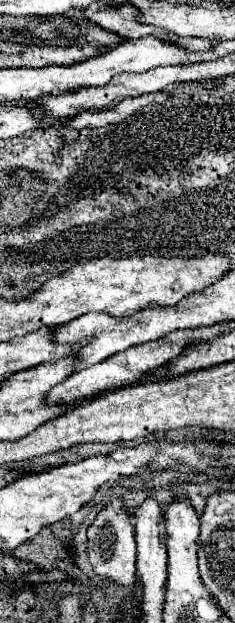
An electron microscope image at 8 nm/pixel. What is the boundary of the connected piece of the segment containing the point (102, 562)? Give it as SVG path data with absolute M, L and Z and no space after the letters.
M112 499L112 503L98 513L94 525L88 527L88 555L96 575L108 577L124 587L136 585L134 525L132 525L132 517L124 511L120 499Z

